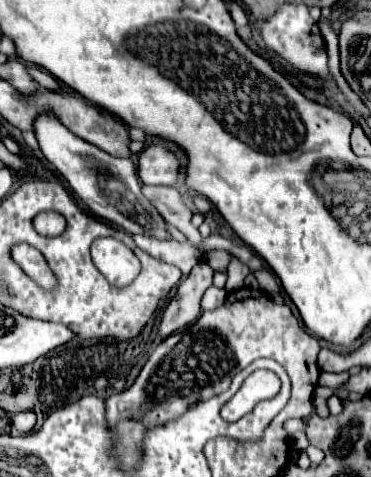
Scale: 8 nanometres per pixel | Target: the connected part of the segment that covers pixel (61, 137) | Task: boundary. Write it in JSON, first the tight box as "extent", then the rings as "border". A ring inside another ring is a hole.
{"extent":[34,114,170,240],"border":[[[42,114],[34,124],[34,132],[46,160],[58,168],[58,172],[68,180],[76,196],[102,220],[116,224],[128,234],[154,236],[158,240],[170,240],[166,220],[140,192],[140,180],[136,176],[134,162],[130,158],[116,158],[100,148],[84,142],[64,128],[54,116]]]}

